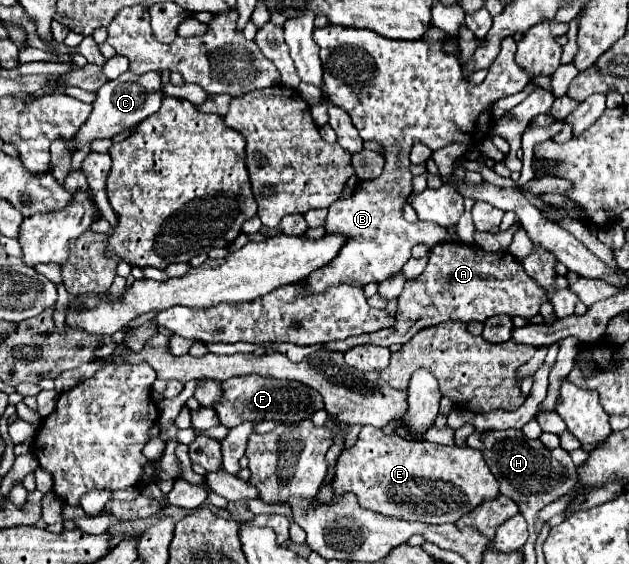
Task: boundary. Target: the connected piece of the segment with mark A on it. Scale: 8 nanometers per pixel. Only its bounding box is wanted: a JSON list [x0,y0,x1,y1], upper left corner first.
[371,243,547,347]

